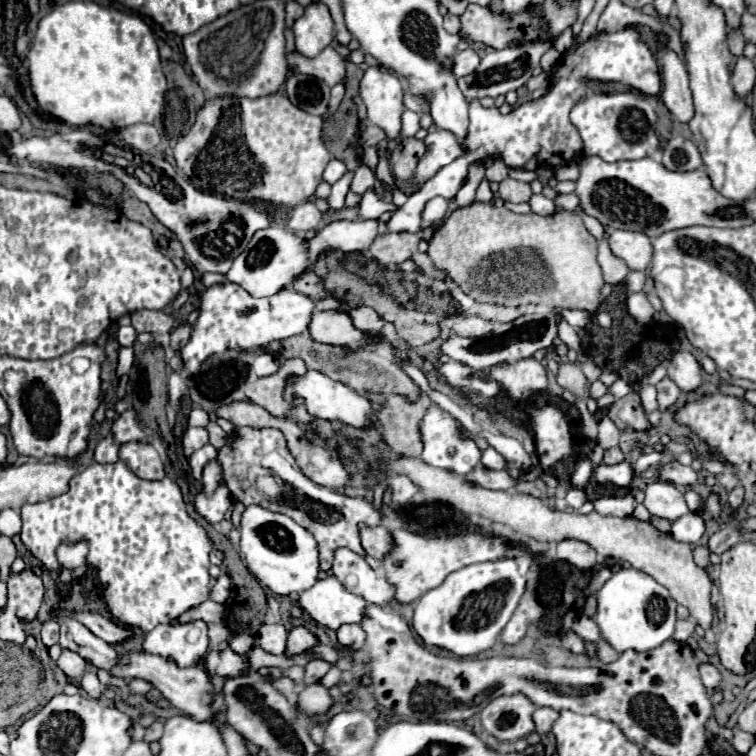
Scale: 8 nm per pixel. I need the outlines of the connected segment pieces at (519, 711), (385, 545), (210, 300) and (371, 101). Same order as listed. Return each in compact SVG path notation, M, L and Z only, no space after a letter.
M524 694L498 696L480 712L480 722L500 742L516 742L534 732L534 710L536 704Z
M378 524L376 528L360 528L360 544L364 544L364 552L382 558L392 548L392 538L388 534L388 528Z
M214 284L200 294L200 316L192 326L192 338L182 348L180 356L184 360L182 372L170 372L168 380L168 396L174 410L180 406L180 396L190 389L190 374L202 368L202 362L216 352L240 350L240 348L262 348L272 340L284 340L294 334L302 334L312 318L314 300L306 294L300 294L292 288L284 288L284 292L276 292L276 296L268 298L252 298L238 284Z
M370 66L360 82L360 98L368 110L368 120L380 126L388 138L398 138L400 116L404 112L404 86L400 80Z

